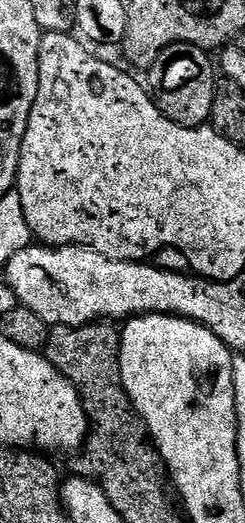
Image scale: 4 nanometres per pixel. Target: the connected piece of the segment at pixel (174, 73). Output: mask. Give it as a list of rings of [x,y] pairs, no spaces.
[[[172,44],[167,46],[159,54],[159,58],[153,63],[152,68],[148,69],[147,79],[148,87],[151,89],[151,95],[157,102],[157,108],[171,122],[175,122],[184,128],[199,128],[210,123],[213,114],[213,103],[217,93],[218,73],[215,71],[215,60],[213,60],[206,49],[190,44]]]

